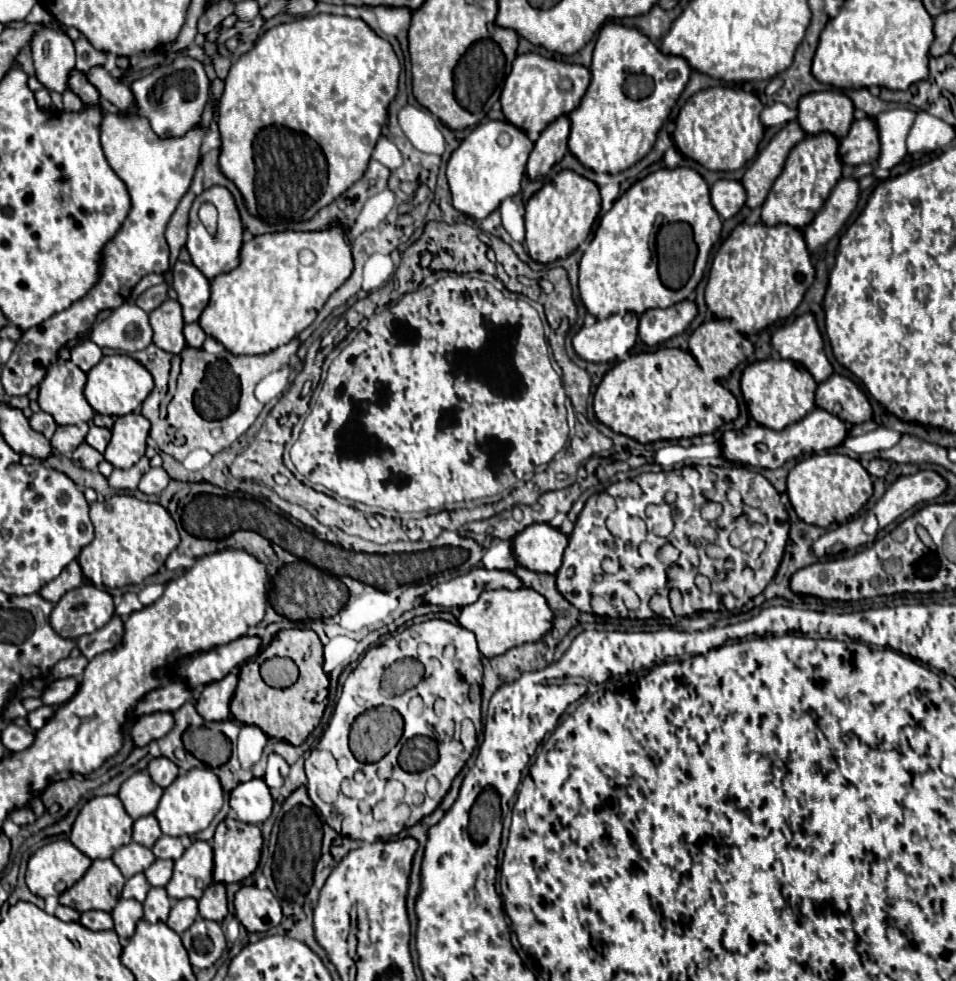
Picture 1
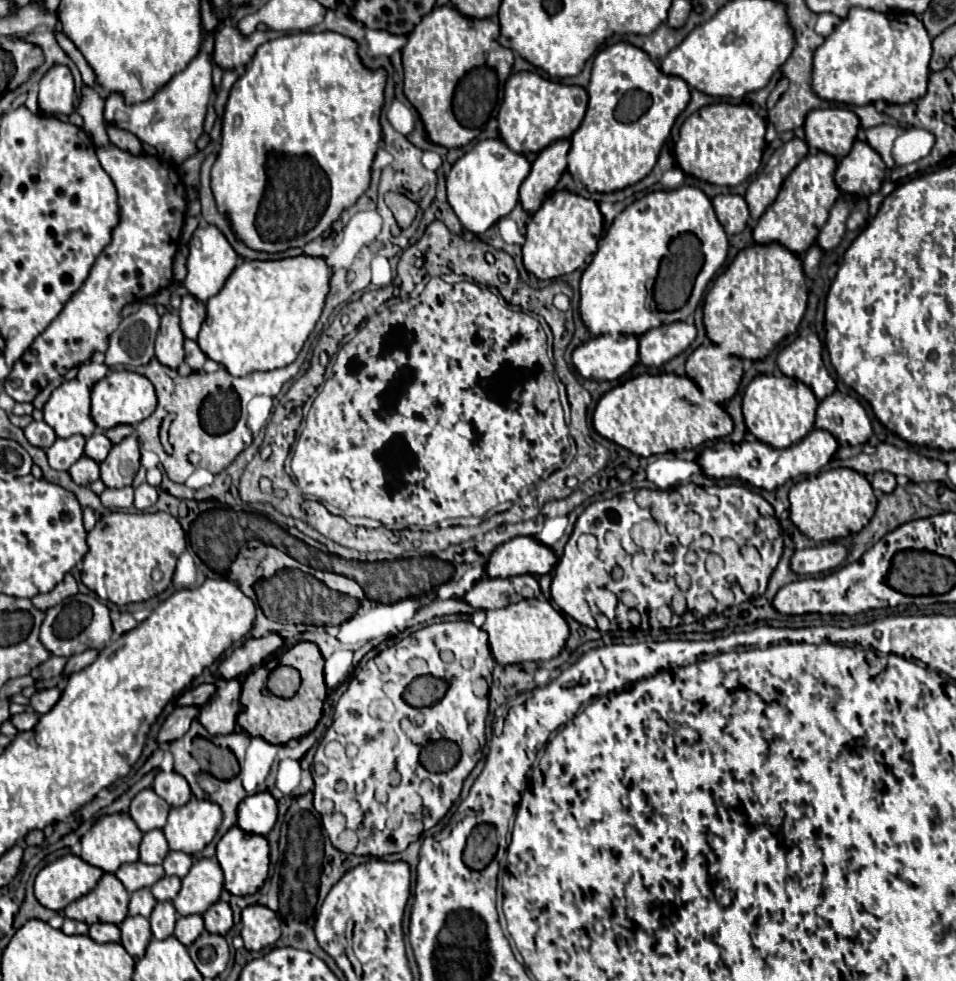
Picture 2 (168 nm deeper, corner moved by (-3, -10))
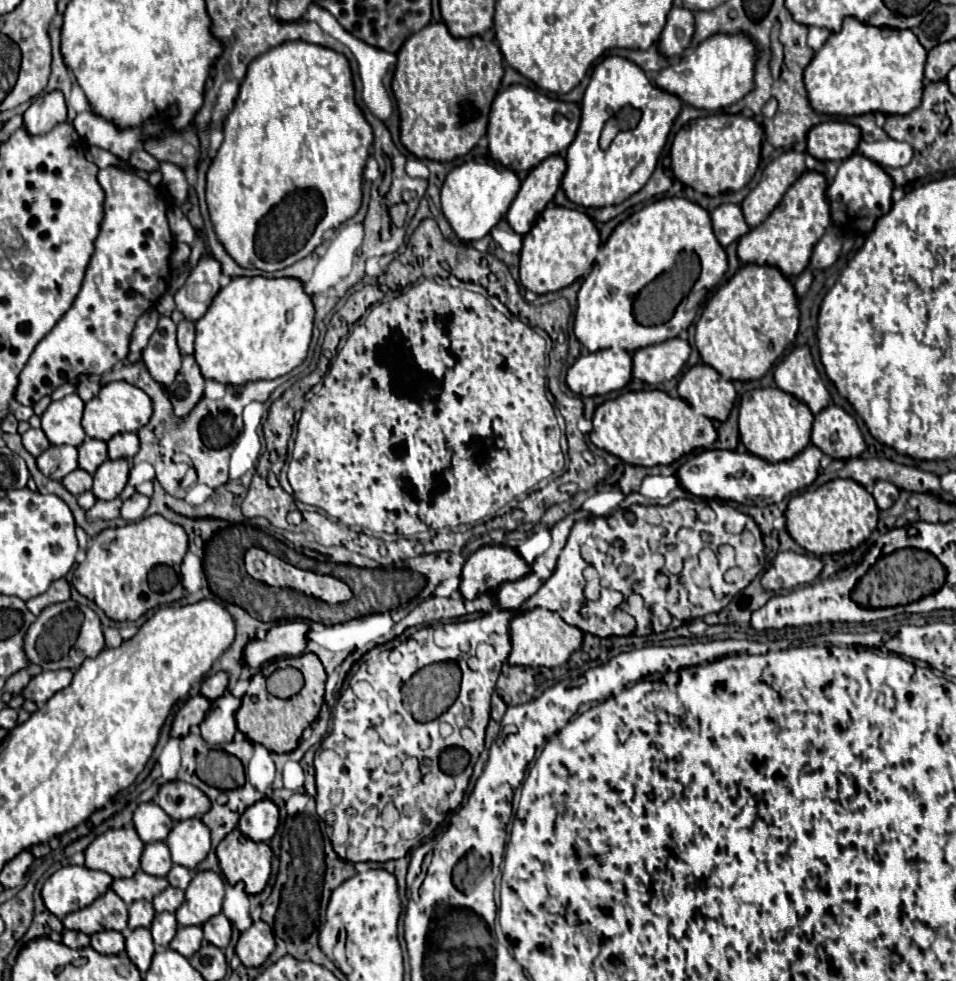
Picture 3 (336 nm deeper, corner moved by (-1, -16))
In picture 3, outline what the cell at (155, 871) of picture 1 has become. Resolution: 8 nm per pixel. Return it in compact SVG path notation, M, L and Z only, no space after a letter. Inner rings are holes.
M168 886L166 890L162 890L158 896L154 896L154 910L156 912L176 912L180 908L180 904L184 902L184 892L180 888Z

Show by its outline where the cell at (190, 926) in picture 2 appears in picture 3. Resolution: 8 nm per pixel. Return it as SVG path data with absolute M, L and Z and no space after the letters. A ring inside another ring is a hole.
M178 926L176 936L170 942L170 948L180 952L184 958L190 958L202 944L202 928L200 926Z

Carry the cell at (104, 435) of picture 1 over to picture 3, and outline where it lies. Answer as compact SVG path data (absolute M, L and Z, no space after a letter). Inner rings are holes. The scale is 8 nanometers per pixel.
M86 438L80 446L78 446L78 466L90 474L94 474L98 470L98 466L102 462L108 460L108 450L106 450L106 442L104 440L94 440L94 438Z

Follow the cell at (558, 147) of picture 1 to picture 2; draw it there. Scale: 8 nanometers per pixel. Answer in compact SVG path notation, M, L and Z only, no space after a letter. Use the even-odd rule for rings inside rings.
M558 140L538 154L528 178L520 186L520 204L524 212L534 214L542 206L542 202L552 194L556 182L566 172L568 150L570 142Z

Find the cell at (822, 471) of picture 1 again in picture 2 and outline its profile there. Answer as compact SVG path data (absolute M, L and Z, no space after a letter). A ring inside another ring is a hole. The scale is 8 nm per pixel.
M850 468L818 472L790 488L790 520L804 536L816 542L842 540L860 532L874 516L876 504L878 502L870 482Z

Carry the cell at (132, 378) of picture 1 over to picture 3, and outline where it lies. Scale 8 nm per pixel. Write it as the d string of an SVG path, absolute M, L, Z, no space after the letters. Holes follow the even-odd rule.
M110 382L102 386L100 392L90 402L86 402L82 428L90 438L108 442L114 434L136 432L138 428L148 424L150 416L152 416L152 400L148 398L146 392L142 392L138 386L128 382Z

